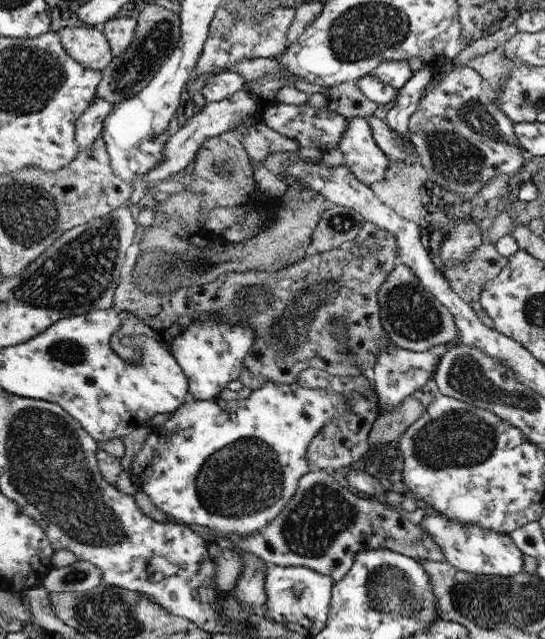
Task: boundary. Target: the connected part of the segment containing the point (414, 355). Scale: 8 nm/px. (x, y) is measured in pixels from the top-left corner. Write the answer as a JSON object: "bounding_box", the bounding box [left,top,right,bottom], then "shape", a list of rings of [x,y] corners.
{"bounding_box":[370,342,448,414],"shape":[[[395,342],[388,343],[387,346],[381,348],[376,365],[371,369],[370,375],[374,392],[377,394],[377,402],[379,414],[389,412],[404,401],[404,399],[412,395],[417,390],[425,389],[431,386],[432,376],[436,374],[436,366],[440,364],[441,356],[448,349],[445,344],[436,345],[426,352],[414,352],[396,347]]]}

